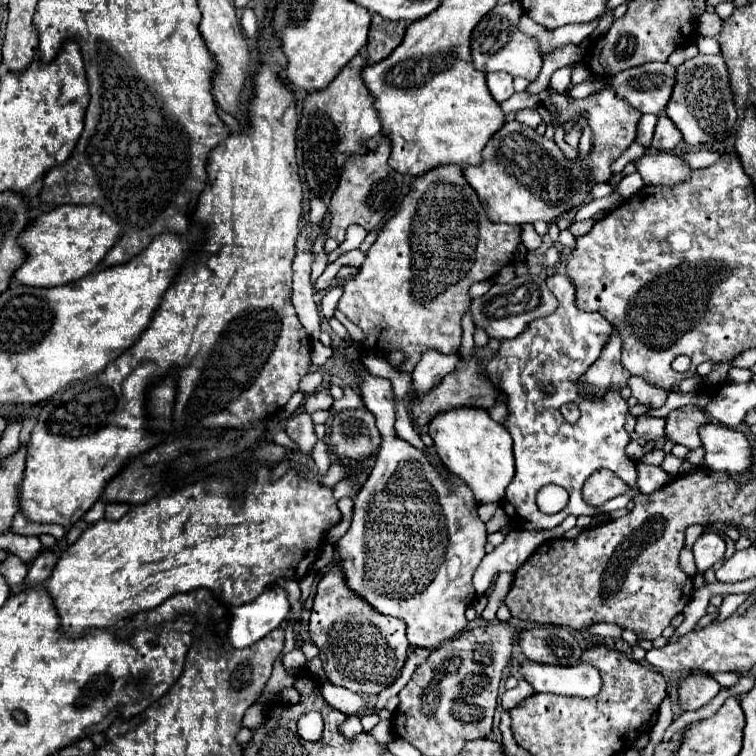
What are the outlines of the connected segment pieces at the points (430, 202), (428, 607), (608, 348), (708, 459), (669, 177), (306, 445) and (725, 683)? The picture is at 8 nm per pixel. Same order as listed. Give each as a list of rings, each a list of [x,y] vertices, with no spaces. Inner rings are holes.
[[[443,165],[431,169],[413,183],[397,213],[385,223],[377,241],[369,247],[363,265],[349,281],[345,281],[339,311],[363,331],[365,341],[361,347],[365,347],[365,351],[403,351],[405,363],[395,365],[395,369],[401,373],[413,373],[425,351],[459,351],[463,335],[461,319],[471,301],[469,287],[477,281],[493,279],[513,261],[513,253],[521,241],[519,233],[521,227],[517,225],[491,223],[487,219],[475,191],[465,183],[461,167]]]
[[[367,371],[359,379],[365,407],[377,419],[381,445],[375,465],[355,497],[351,527],[339,539],[339,559],[345,577],[349,577],[349,585],[357,591],[357,595],[373,603],[377,611],[403,619],[407,623],[407,639],[413,647],[435,649],[445,639],[451,639],[467,627],[465,609],[475,597],[471,579],[477,565],[485,557],[487,529],[477,515],[479,503],[471,487],[445,467],[435,467],[425,451],[413,447],[395,433],[395,395],[391,381],[373,377]]]
[[[615,333],[611,335],[609,345],[605,345],[601,357],[579,379],[579,395],[587,401],[601,399],[609,391],[621,391],[627,387],[629,377],[629,371],[621,365],[621,339]]]
[[[705,423],[699,427],[705,449],[705,467],[715,471],[743,473],[751,465],[751,445],[747,437],[723,425]]]
[[[653,153],[637,159],[637,171],[645,185],[675,187],[691,177],[691,167],[675,153]]]
[[[295,413],[293,417],[287,419],[287,427],[285,427],[289,439],[299,447],[299,453],[307,459],[311,459],[311,451],[317,443],[317,435],[313,427],[315,425],[309,413]]]
[[[716,672],[710,674],[722,687],[730,687],[735,685],[740,676],[733,672]]]

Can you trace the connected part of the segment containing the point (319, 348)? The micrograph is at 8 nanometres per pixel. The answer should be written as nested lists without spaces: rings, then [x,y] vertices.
[[[313,341],[313,353],[311,353],[311,359],[313,359],[313,365],[321,367],[329,357],[331,357],[331,347],[325,347],[321,341]]]

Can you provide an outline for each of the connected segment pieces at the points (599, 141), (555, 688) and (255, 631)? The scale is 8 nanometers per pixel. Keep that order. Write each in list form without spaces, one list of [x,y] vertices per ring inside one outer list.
[[[549,87],[549,101],[543,103],[543,107],[551,113],[549,105],[555,105],[555,109],[557,109],[563,123],[573,121],[581,113],[587,115],[591,131],[593,131],[593,135],[591,135],[591,145],[593,147],[591,147],[589,155],[583,159],[583,167],[589,171],[589,177],[595,183],[607,181],[613,175],[613,171],[611,171],[613,161],[635,141],[637,123],[639,123],[641,113],[637,109],[629,107],[627,103],[623,103],[623,99],[619,99],[611,87],[605,87],[599,93],[593,93],[593,95],[585,97],[585,99],[573,99],[573,97],[569,97],[569,93],[557,93],[557,91],[553,91]]]
[[[523,661],[521,675],[533,685],[537,693],[595,697],[603,685],[599,669],[595,669],[589,663],[563,667],[563,665],[543,665]]]
[[[267,587],[255,601],[231,609],[231,645],[241,649],[281,627],[289,615],[289,595],[283,587]]]

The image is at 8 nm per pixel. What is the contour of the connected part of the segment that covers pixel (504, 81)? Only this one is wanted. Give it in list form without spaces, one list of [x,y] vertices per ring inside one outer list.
[[[501,71],[487,75],[487,87],[497,103],[503,103],[505,99],[509,99],[515,93],[513,91],[513,77],[509,73],[501,73]]]

